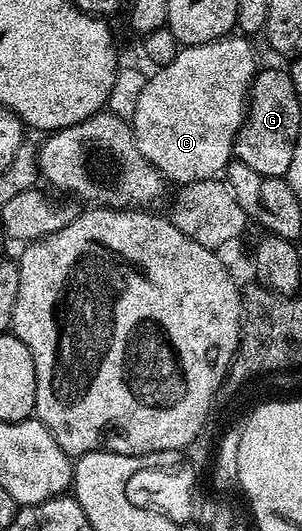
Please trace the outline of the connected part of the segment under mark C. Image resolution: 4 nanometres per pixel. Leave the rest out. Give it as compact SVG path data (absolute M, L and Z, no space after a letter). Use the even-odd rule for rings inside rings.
M224 37L196 47L183 47L177 57L173 57L169 65L158 68L155 75L148 78L145 89L141 89L137 109L133 109L133 117L129 121L135 144L141 157L152 163L164 180L171 182L172 179L175 185L216 178L232 162L235 134L247 114L249 88L257 70L252 40L235 38Z

